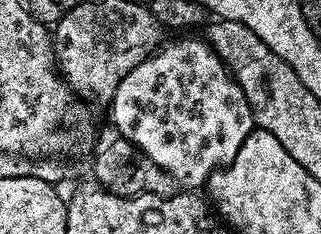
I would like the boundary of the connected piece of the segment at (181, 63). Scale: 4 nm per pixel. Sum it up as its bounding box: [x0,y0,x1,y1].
[112,39,256,190]

